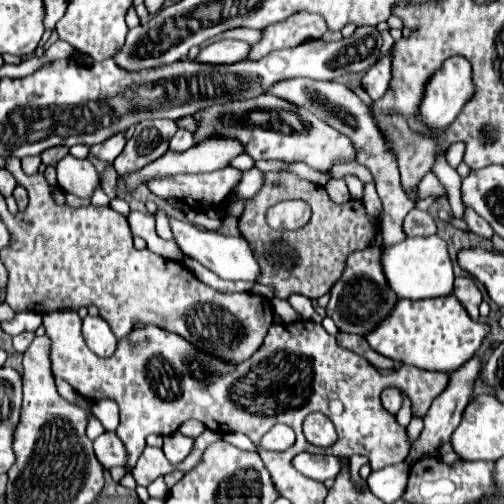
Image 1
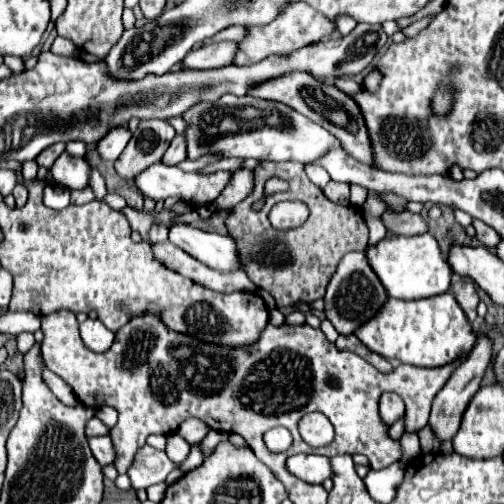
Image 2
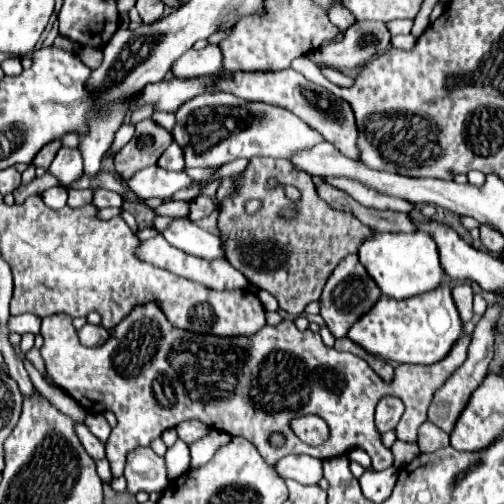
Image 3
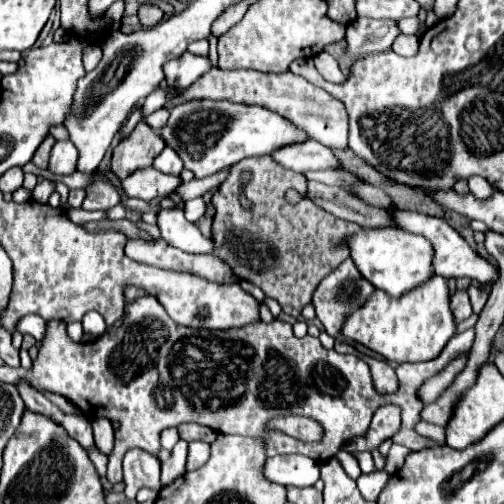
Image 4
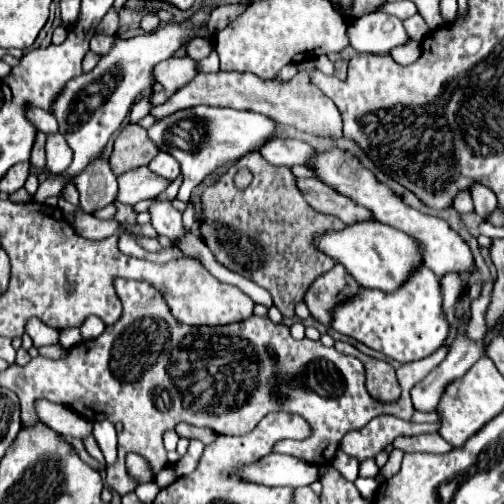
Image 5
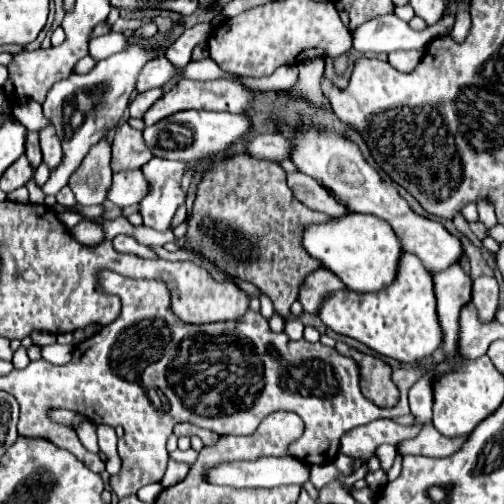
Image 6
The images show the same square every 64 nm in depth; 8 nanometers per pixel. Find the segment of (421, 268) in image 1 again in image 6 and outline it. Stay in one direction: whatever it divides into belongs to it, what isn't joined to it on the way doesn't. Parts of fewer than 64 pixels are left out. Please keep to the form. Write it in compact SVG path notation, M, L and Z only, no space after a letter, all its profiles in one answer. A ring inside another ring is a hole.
M348 212L324 224L308 226L302 232L302 246L314 260L320 262L322 268L336 274L350 290L356 292L388 288L394 282L400 260L400 240L394 236L388 222L372 214Z

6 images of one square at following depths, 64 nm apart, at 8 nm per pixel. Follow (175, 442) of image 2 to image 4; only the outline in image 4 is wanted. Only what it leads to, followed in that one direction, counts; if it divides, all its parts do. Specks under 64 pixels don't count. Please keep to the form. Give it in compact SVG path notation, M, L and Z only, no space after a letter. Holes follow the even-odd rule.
M178 440L178 444L172 450L172 458L162 462L162 472L160 472L160 484L162 486L168 486L170 482L174 482L176 478L180 478L186 472L184 470L186 454L188 454L188 442Z

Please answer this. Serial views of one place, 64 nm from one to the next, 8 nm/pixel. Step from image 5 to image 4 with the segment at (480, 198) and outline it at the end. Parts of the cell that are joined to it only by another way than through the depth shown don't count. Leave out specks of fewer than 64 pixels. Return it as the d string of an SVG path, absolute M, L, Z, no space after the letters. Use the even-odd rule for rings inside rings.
M472 176L468 180L468 186L470 186L470 192L474 196L478 196L480 200L486 200L492 194L492 186L484 178L480 178L480 176Z

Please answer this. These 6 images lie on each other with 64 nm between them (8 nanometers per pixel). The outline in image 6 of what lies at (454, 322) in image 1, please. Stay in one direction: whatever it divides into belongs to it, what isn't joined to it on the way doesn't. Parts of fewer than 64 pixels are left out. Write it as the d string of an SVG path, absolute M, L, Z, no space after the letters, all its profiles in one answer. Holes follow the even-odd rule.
M404 252L392 286L378 292L352 292L348 288L326 296L318 308L318 318L336 334L350 336L374 352L400 360L416 362L430 356L442 342L436 316L436 296L430 272L416 254Z

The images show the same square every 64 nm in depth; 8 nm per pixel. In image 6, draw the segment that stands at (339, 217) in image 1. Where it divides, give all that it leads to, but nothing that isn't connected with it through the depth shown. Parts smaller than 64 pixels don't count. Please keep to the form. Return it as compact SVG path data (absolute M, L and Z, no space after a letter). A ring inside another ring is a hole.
M234 154L218 164L212 162L208 172L202 172L186 222L188 248L198 250L228 274L252 282L272 300L274 310L288 318L300 284L310 272L320 268L300 244L302 228L328 222L328 216L306 208L294 198L286 186L286 172L276 162Z

